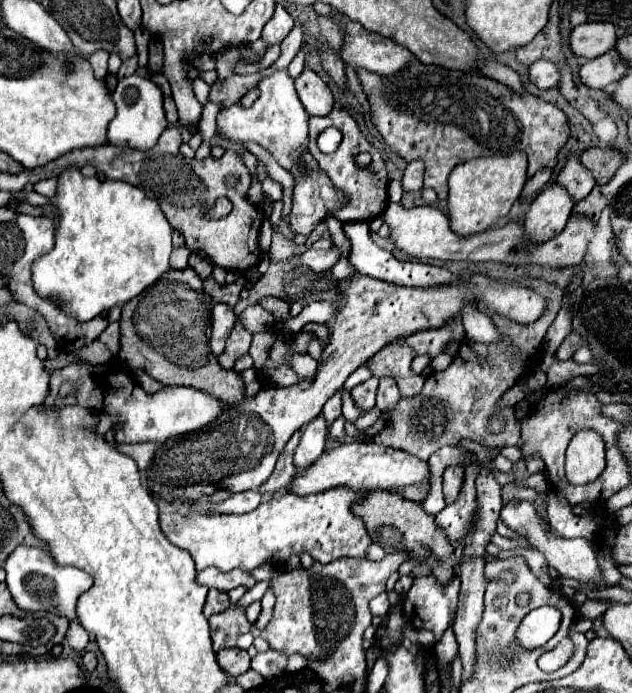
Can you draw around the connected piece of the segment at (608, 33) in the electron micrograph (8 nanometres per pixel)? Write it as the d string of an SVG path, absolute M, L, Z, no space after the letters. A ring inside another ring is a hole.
M582 23L570 33L570 49L576 57L600 57L616 45L616 25L612 23Z

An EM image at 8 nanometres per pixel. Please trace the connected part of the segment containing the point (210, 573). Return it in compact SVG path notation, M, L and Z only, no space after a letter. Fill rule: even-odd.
M208 567L197 573L196 581L206 587L216 588L220 591L230 591L238 586L250 589L256 584L256 580L248 571L236 568L228 573L223 573L215 567Z

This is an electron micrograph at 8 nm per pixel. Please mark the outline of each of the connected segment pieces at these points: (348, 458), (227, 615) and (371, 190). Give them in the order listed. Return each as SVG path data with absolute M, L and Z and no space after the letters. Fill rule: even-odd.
M348 441L338 445L332 451L326 451L312 467L298 469L292 481L288 483L288 491L296 495L308 495L308 493L320 493L328 491L332 487L352 487L354 491L374 491L374 489L386 489L394 491L394 487L408 487L418 485L430 477L428 465L420 459L412 457L406 451L390 449L384 445L378 445L374 441Z
M232 605L224 613L212 615L210 619L210 631L214 641L214 651L220 651L224 647L234 647L236 637L250 631L250 623L244 615L244 609Z
M334 107L332 113L326 115L326 117L310 117L310 145L308 147L310 147L312 157L320 163L320 167L324 167L324 171L328 171L328 177L332 179L332 183L350 195L350 201L334 213L336 219L340 219L342 223L350 223L350 221L370 221L370 219L380 217L384 213L384 209L388 205L388 191L386 191L388 189L388 175L386 175L386 169L384 169L382 155L380 155L380 151L376 147L372 147L366 141L366 137L360 133L358 125L348 115L348 111ZM330 125L338 127L344 133L344 139L342 139L342 145L334 153L326 155L326 153L322 153L318 149L316 139L320 135L320 131L324 131ZM364 151L372 155L372 163L362 169L362 167L356 165L356 155L358 153L364 153Z

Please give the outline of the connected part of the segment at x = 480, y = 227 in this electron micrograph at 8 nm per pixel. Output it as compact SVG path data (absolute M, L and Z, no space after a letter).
M520 151L514 155L478 157L458 163L448 177L448 217L452 231L458 235L480 233L486 231L496 219L506 217L524 189L526 167L526 155Z

